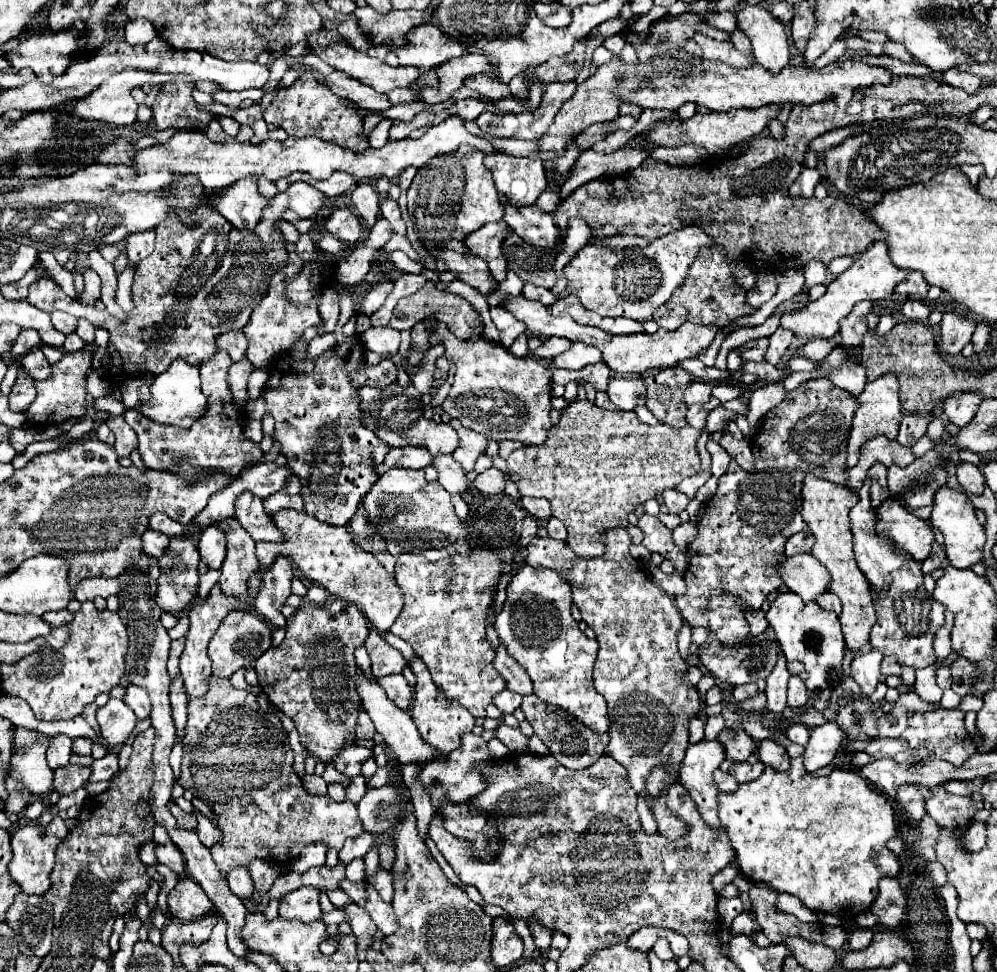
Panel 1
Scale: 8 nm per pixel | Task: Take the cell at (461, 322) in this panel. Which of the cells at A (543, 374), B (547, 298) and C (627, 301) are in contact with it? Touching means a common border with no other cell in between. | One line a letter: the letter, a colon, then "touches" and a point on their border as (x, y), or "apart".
A: touches (457, 336)
B: apart
C: apart

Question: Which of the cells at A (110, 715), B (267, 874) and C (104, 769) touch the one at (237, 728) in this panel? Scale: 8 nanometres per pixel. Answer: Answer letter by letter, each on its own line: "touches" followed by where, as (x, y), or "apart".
A: apart
B: touches (265, 859)
C: apart

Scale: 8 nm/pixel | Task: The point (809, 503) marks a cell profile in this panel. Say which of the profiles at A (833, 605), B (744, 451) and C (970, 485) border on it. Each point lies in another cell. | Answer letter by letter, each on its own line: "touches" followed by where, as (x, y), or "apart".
A: touches (839, 601)
B: apart
C: apart

